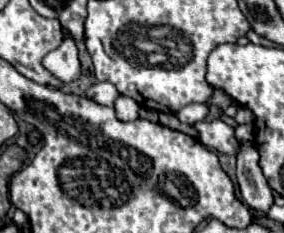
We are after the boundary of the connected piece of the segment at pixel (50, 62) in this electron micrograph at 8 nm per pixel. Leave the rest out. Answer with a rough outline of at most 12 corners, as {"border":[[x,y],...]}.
{"border":[[67,36],[43,58],[43,66],[63,84],[81,74],[77,48]]}

